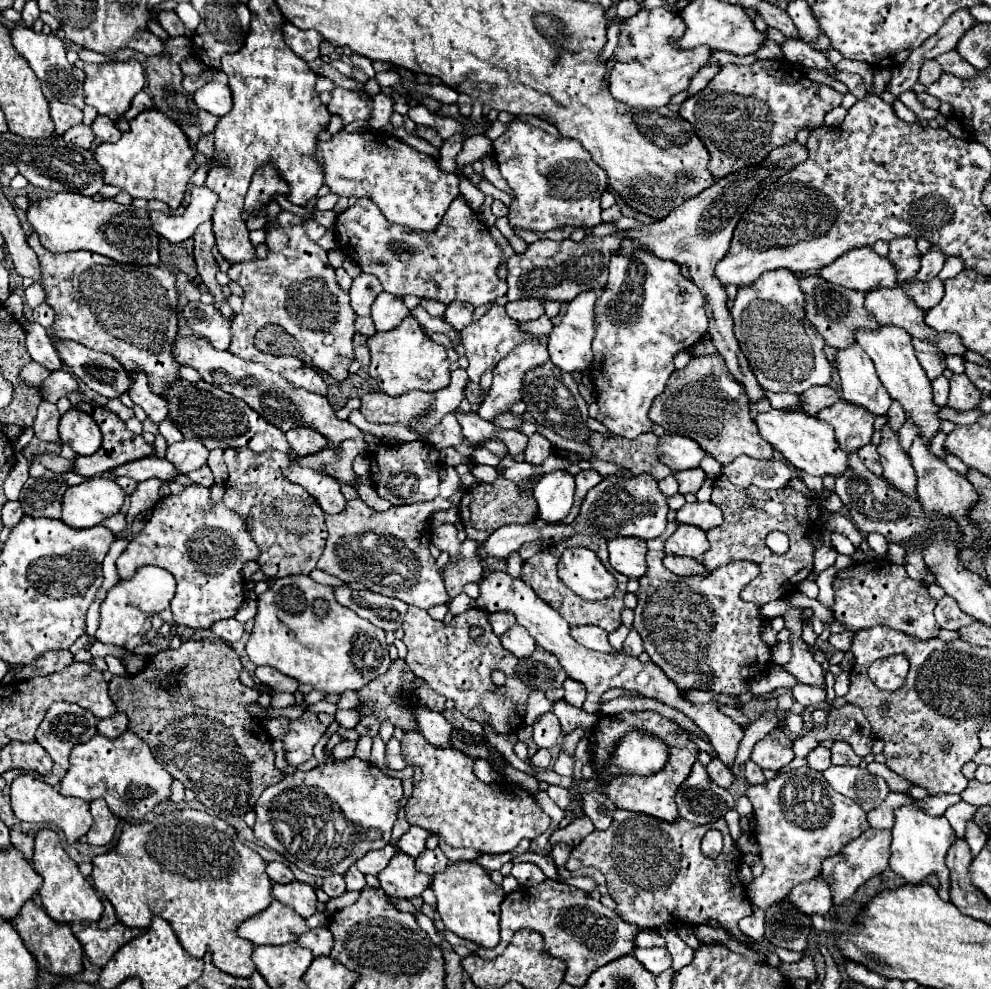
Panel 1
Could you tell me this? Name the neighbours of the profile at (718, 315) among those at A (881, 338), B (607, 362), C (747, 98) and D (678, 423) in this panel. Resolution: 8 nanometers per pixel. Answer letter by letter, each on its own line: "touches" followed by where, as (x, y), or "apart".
A: apart
B: touches (652, 251)
C: touches (756, 163)
D: touches (733, 376)

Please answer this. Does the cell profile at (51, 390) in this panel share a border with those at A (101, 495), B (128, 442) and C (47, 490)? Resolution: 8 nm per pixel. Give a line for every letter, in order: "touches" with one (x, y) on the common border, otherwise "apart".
A: apart
B: apart
C: apart

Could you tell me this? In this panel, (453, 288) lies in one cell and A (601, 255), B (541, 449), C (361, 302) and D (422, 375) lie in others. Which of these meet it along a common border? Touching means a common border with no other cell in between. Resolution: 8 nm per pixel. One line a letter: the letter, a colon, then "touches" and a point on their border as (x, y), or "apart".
A: touches (507, 287)
B: apart
C: touches (376, 278)
D: apart

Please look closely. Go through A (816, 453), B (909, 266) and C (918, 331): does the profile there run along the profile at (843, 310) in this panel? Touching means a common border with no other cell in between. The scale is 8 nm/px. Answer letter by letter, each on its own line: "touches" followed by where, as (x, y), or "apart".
A: apart
B: apart
C: touches (869, 311)

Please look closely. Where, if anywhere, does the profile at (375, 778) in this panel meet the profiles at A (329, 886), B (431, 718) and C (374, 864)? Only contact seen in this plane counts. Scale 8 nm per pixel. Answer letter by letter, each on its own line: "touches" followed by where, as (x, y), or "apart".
A: touches (333, 874)
B: apart
C: touches (371, 850)

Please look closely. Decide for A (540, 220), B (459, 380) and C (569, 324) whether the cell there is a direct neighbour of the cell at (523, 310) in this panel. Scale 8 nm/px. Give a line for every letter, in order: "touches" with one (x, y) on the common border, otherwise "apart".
A: apart
B: apart
C: apart

